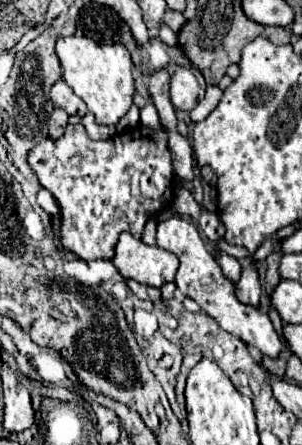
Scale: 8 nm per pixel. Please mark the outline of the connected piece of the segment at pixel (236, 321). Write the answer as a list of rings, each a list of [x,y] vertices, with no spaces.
[[[173,215],[165,221],[161,221],[157,225],[157,247],[171,251],[179,257],[179,271],[175,277],[177,287],[181,289],[181,293],[185,297],[191,297],[193,301],[199,303],[199,307],[211,315],[227,333],[237,335],[241,341],[245,341],[247,345],[253,345],[261,351],[261,355],[267,355],[271,359],[277,359],[283,351],[283,343],[281,337],[277,335],[277,331],[271,325],[271,319],[261,313],[255,307],[243,305],[237,301],[235,297],[235,285],[223,275],[219,263],[215,261],[215,257],[207,251],[197,227],[189,221],[185,221],[179,215]]]

